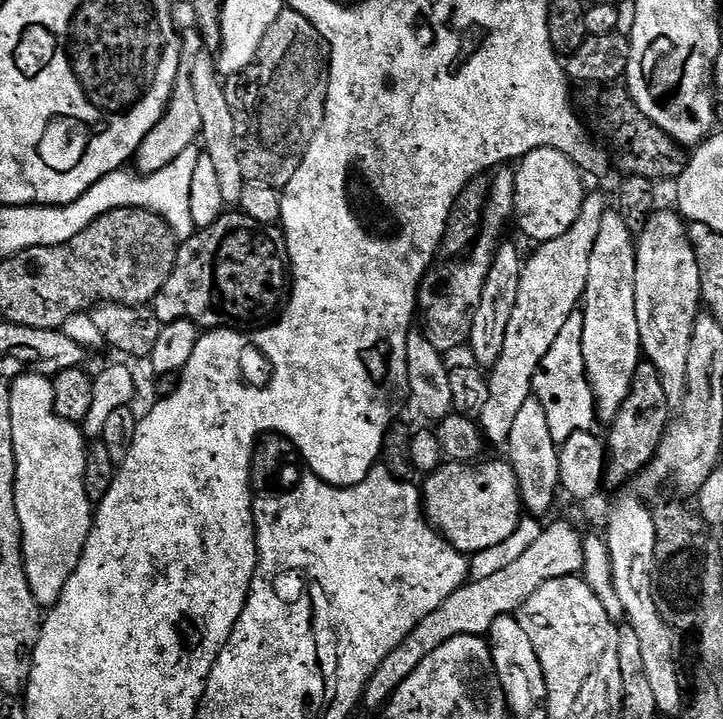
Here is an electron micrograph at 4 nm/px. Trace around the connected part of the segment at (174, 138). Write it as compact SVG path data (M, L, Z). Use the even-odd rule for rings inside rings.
M189 30L182 36L182 56L178 76L174 82L174 88L170 94L170 102L167 110L162 114L158 126L142 138L142 146L136 151L134 157L134 168L137 173L147 174L162 170L162 166L170 166L182 150L193 147L197 143L200 131L202 130L202 114L198 111L198 101L194 94L194 82L192 81L192 62L193 58L201 55L202 39L199 32Z

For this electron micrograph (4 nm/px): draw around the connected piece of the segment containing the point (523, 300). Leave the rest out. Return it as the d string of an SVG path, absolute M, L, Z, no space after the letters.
M600 192L585 195L582 202L582 210L578 214L578 218L574 222L574 226L570 226L570 230L566 230L566 234L562 234L553 240L545 240L539 245L540 248L532 257L523 261L520 270L520 285L518 286L518 302L514 306L514 314L510 314L510 326L506 326L506 343L502 346L502 358L498 358L498 362L487 373L488 385L490 386L490 395L486 401L486 406L482 410L482 414L478 417L480 431L484 433L484 439L489 445L500 444L500 446L507 445L510 438L510 430L513 429L513 423L516 420L518 413L521 412L521 407L525 405L526 400L534 396L534 385L536 382L536 373L540 371L546 354L550 354L550 346L554 346L554 338L558 338L558 334L562 330L562 326L566 326L566 318L570 318L572 312L577 311L578 305L583 301L584 291L586 290L586 278L590 278L590 254L594 251L594 242L598 239L598 228L602 226L602 218L610 211L610 204L604 201L604 196Z

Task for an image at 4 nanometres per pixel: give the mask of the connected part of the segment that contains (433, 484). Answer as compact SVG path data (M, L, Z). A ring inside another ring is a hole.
M507 459L488 460L483 462L445 462L433 472L427 473L425 484L422 484L422 503L428 523L443 536L450 546L465 554L475 554L489 550L490 547L504 542L512 535L522 519L522 505L519 484Z

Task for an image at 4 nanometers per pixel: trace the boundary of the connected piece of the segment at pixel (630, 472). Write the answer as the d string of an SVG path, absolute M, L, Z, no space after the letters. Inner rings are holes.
M642 362L634 370L634 382L630 395L622 402L622 410L611 425L612 433L606 436L606 484L616 488L627 482L631 476L639 477L652 463L656 448L662 442L670 423L670 409L666 402L666 390L662 390L662 378L658 370L647 362Z

